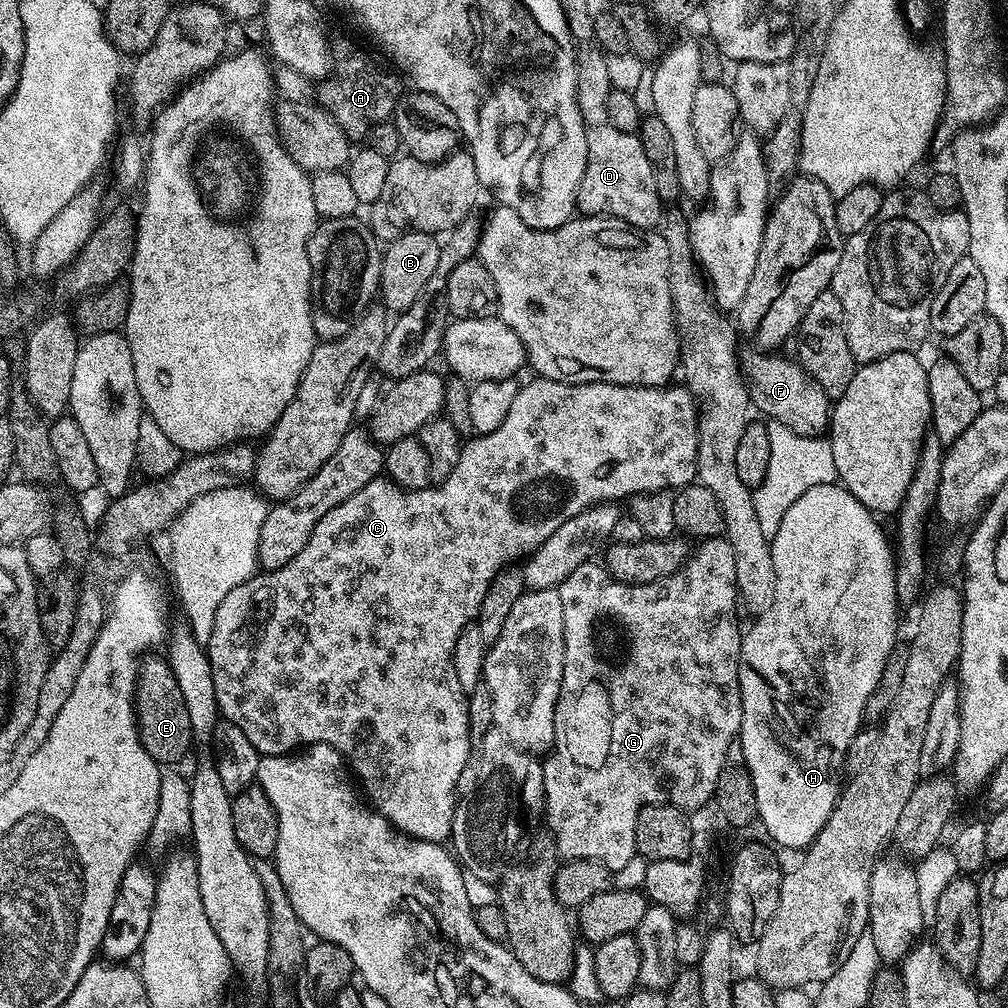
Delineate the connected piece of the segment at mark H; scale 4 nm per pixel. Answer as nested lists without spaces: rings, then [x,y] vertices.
[[[839,483],[823,484],[802,494],[786,515],[782,517],[782,526],[778,526],[778,534],[770,537],[772,561],[774,562],[774,598],[767,608],[755,617],[752,625],[747,625],[740,642],[740,697],[742,698],[742,726],[738,737],[738,752],[744,755],[743,767],[754,782],[754,798],[756,799],[756,815],[759,823],[764,823],[768,831],[767,839],[773,845],[784,848],[807,849],[816,841],[816,835],[826,826],[830,814],[842,791],[840,768],[845,767],[848,755],[848,744],[856,737],[865,723],[864,711],[870,694],[874,694],[874,686],[878,686],[878,678],[882,678],[882,666],[886,666],[886,658],[890,658],[890,650],[898,642],[896,636],[896,557],[890,536],[880,529],[877,517],[854,494],[850,494]]]

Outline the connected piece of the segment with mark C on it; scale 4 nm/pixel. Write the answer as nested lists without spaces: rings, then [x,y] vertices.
[[[532,378],[529,384],[521,383],[519,387],[517,387],[516,393],[514,394],[514,402],[510,402],[510,414],[506,414],[506,418],[502,422],[502,426],[498,426],[498,430],[473,435],[471,439],[461,447],[458,466],[454,466],[454,470],[450,470],[450,474],[445,480],[439,481],[435,486],[409,490],[398,487],[398,485],[393,484],[392,481],[387,478],[377,478],[371,480],[366,486],[362,486],[362,490],[358,490],[358,494],[346,498],[346,502],[334,506],[334,510],[330,510],[330,514],[326,514],[326,518],[322,518],[318,522],[318,526],[314,526],[314,530],[310,534],[306,546],[302,546],[302,550],[298,550],[298,554],[294,554],[294,558],[290,558],[290,562],[286,562],[286,566],[261,571],[242,586],[234,586],[234,590],[230,590],[230,594],[226,594],[226,598],[222,598],[222,606],[218,606],[218,614],[214,614],[214,630],[210,630],[210,642],[206,646],[210,670],[214,674],[214,690],[217,691],[219,715],[223,717],[225,721],[233,723],[234,726],[238,726],[238,729],[246,734],[251,745],[257,749],[261,756],[283,756],[303,749],[305,746],[314,744],[325,744],[326,746],[336,749],[337,752],[343,754],[347,767],[354,773],[358,784],[358,779],[360,779],[361,785],[359,784],[359,787],[362,789],[362,792],[362,787],[364,787],[365,793],[363,792],[363,795],[370,801],[371,807],[375,808],[376,811],[384,817],[387,823],[393,824],[396,831],[405,832],[408,836],[413,836],[419,840],[425,840],[431,844],[443,845],[452,835],[452,819],[456,813],[456,805],[458,803],[458,795],[456,793],[458,778],[461,777],[463,767],[466,766],[469,756],[473,755],[474,752],[474,741],[471,734],[470,718],[468,717],[469,693],[464,692],[461,683],[458,682],[457,671],[454,668],[454,658],[452,657],[455,643],[458,642],[458,638],[462,634],[464,628],[474,621],[479,614],[480,607],[482,606],[482,598],[486,598],[486,590],[490,590],[490,582],[494,582],[494,578],[498,573],[531,556],[534,550],[538,550],[538,546],[542,546],[542,542],[546,542],[546,538],[550,538],[550,534],[554,534],[554,530],[558,530],[558,526],[563,526],[566,522],[570,522],[570,518],[574,518],[574,514],[582,514],[582,510],[586,510],[595,504],[624,502],[643,492],[679,490],[697,479],[696,455],[698,454],[698,442],[700,441],[698,401],[696,397],[688,391],[687,387],[672,387],[673,386],[641,388],[635,384],[603,384],[602,382],[594,382],[593,384],[567,384],[566,382],[558,382],[557,380]]]

